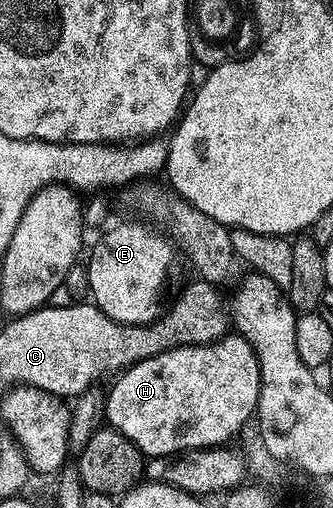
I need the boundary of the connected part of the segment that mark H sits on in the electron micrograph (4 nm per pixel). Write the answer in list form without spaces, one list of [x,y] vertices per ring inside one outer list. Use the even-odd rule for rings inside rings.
[[[224,335],[207,345],[178,345],[136,365],[128,365],[114,378],[115,386],[107,397],[107,405],[105,401],[106,424],[125,434],[148,458],[170,458],[196,449],[219,447],[239,421],[256,416],[260,380],[257,355],[243,337]]]

